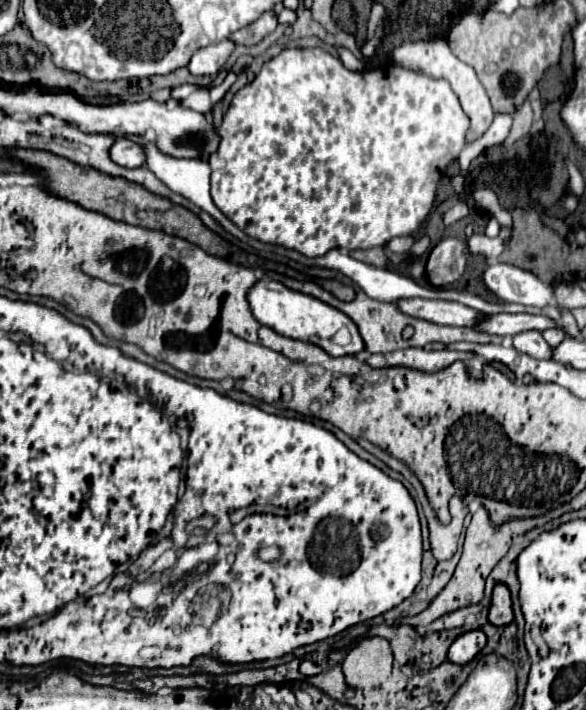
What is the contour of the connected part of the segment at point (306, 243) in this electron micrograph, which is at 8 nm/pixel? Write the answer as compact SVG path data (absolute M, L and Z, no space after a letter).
M286 48L278 56L268 60L258 72L258 76L234 94L230 108L224 114L222 126L218 128L220 146L216 154L220 160L224 160L224 166L218 170L212 170L210 194L212 194L214 204L222 210L222 214L228 216L248 236L262 240L266 244L278 244L278 246L296 250L308 258L324 256L326 252L334 248L356 250L356 248L386 246L388 240L394 236L414 234L418 226L426 220L434 204L440 176L444 174L446 166L458 158L458 154L462 152L466 144L464 136L466 136L468 126L470 126L470 120L462 112L458 96L452 92L446 80L438 80L424 72L416 72L398 64L390 64L390 66L376 68L376 70L352 72L352 70L346 70L346 66L336 56L328 54L322 48Z

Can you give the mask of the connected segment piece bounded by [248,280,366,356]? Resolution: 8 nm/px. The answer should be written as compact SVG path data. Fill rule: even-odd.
M264 280L256 282L254 288L248 292L248 302L250 302L254 318L258 322L262 322L264 326L276 330L282 336L296 338L296 340L302 340L302 342L308 342L308 344L316 344L322 350L326 350L330 356L346 356L346 354L356 356L362 350L366 350L366 344L364 344L356 324L346 314L324 304L322 300L318 300L314 296L290 290L280 282L274 282L274 280L272 282L264 282ZM342 330L348 330L350 340L338 342L336 336Z

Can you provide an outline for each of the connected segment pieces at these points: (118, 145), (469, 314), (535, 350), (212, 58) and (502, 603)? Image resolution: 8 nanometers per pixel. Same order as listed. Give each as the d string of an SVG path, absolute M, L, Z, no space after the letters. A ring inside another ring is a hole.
M116 138L110 156L116 164L126 166L126 168L138 168L146 162L146 154L140 144L132 142L130 138Z
M408 298L394 302L400 312L422 318L434 324L448 324L448 326L474 326L476 320L482 316L472 308L466 308L458 302L448 300L428 300L428 298Z
M526 330L526 332L514 334L512 336L512 346L518 352L524 352L528 356L534 356L534 358L540 358L540 360L550 360L552 348L544 342L544 338L538 330Z
M222 40L218 44L200 48L198 52L194 52L194 56L190 58L188 70L194 76L214 76L220 72L220 68L224 66L224 62L228 60L228 56L234 50L234 42L232 40Z
M496 584L494 596L492 596L492 606L490 606L490 612L488 612L488 620L494 626L508 626L514 620L508 586Z

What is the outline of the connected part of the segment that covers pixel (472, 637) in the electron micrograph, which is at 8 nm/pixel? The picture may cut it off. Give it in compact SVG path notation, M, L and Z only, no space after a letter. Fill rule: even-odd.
M480 630L464 632L454 640L454 644L448 650L448 660L454 664L468 664L474 656L480 654L480 650L486 646L486 634Z

